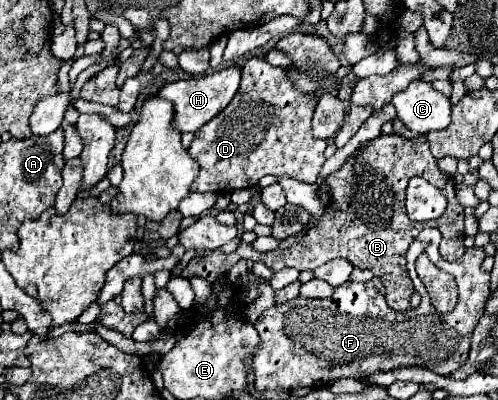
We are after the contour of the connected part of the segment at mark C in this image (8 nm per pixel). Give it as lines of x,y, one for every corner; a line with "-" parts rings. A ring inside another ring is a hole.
416,81
392,97
398,119
414,133
446,129
450,125
450,99
434,91
430,83

